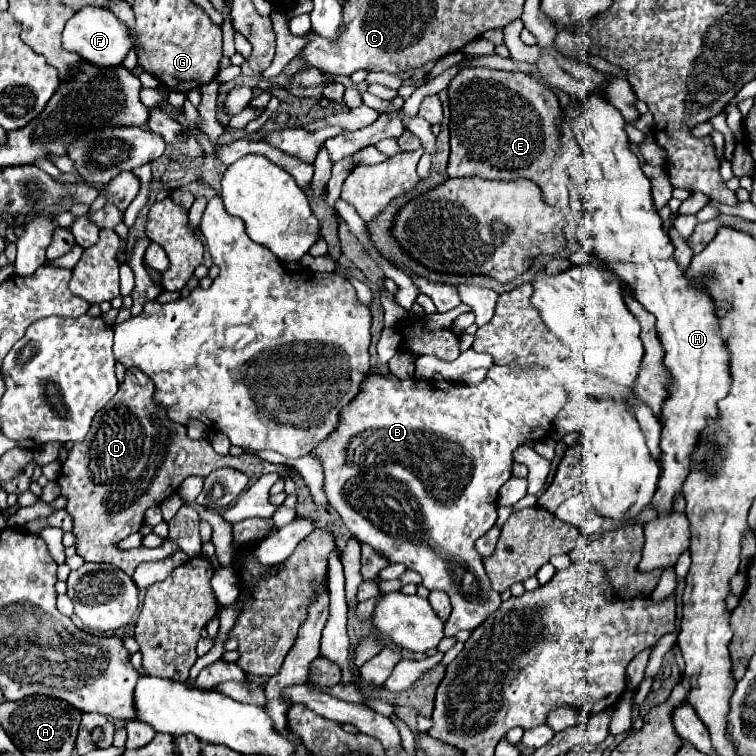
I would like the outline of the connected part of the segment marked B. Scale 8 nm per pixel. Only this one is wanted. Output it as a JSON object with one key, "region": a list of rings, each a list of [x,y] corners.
{"region":[[[492,366],[488,370],[488,376],[482,384],[476,386],[466,386],[466,384],[458,384],[458,382],[448,382],[448,380],[398,380],[398,378],[384,378],[384,376],[376,376],[370,374],[364,380],[364,392],[360,392],[356,396],[356,400],[352,400],[352,404],[348,404],[348,408],[344,408],[344,412],[340,412],[340,424],[338,428],[332,432],[332,436],[328,440],[324,440],[312,454],[322,456],[324,462],[324,492],[328,496],[328,502],[332,508],[338,510],[338,514],[342,516],[342,522],[346,524],[346,528],[352,532],[352,536],[358,542],[370,544],[374,550],[382,552],[382,556],[386,556],[390,562],[402,562],[406,564],[406,568],[416,570],[422,576],[422,584],[428,590],[444,590],[450,600],[452,600],[452,614],[446,620],[446,628],[444,634],[446,636],[454,636],[460,630],[476,630],[492,612],[496,612],[496,608],[500,608],[500,594],[492,590],[490,580],[484,572],[482,566],[482,558],[474,548],[474,542],[484,536],[494,524],[496,524],[496,500],[498,500],[498,490],[500,486],[510,478],[512,472],[512,452],[526,440],[535,440],[536,442],[549,436],[552,422],[556,418],[556,414],[566,406],[568,402],[568,392],[566,388],[552,376],[552,372],[548,368],[530,368],[530,370],[514,370],[514,368],[500,368],[500,366]]]}

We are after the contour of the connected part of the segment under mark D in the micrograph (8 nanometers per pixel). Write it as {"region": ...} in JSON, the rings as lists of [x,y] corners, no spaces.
{"region":[[[128,370],[124,384],[120,384],[116,396],[104,406],[106,410],[100,410],[98,416],[92,422],[92,428],[88,432],[90,438],[82,440],[80,444],[74,444],[68,460],[62,464],[62,472],[58,478],[58,484],[62,486],[62,496],[68,498],[66,512],[74,520],[74,536],[76,536],[76,552],[86,560],[86,562],[108,562],[114,564],[118,570],[126,572],[132,576],[136,566],[140,562],[162,560],[179,550],[179,546],[166,539],[162,546],[157,548],[139,547],[132,550],[120,551],[114,544],[134,532],[140,530],[144,512],[154,506],[164,502],[170,494],[176,492],[176,488],[188,478],[188,476],[208,476],[216,468],[234,468],[246,474],[248,478],[260,478],[262,474],[276,472],[280,478],[292,478],[292,470],[284,466],[270,464],[266,460],[260,460],[258,456],[250,454],[240,454],[240,456],[220,456],[212,450],[210,442],[206,440],[190,440],[186,436],[186,428],[182,424],[172,424],[168,416],[164,416],[164,408],[156,408],[152,404],[152,380],[144,376],[140,370]]]}

